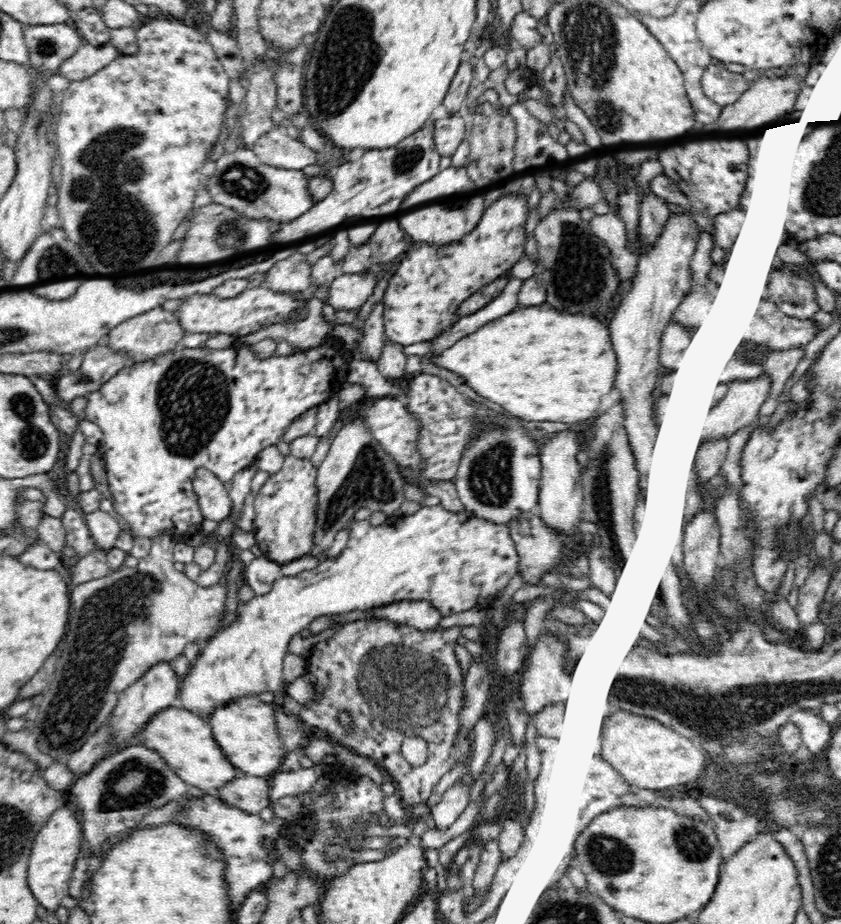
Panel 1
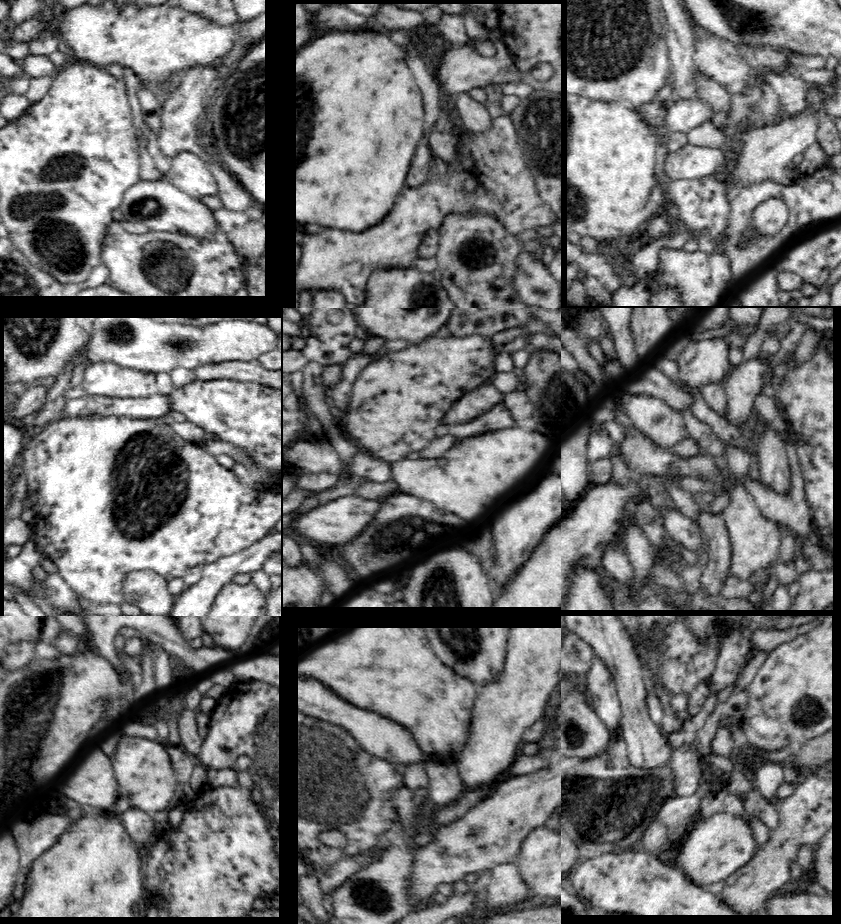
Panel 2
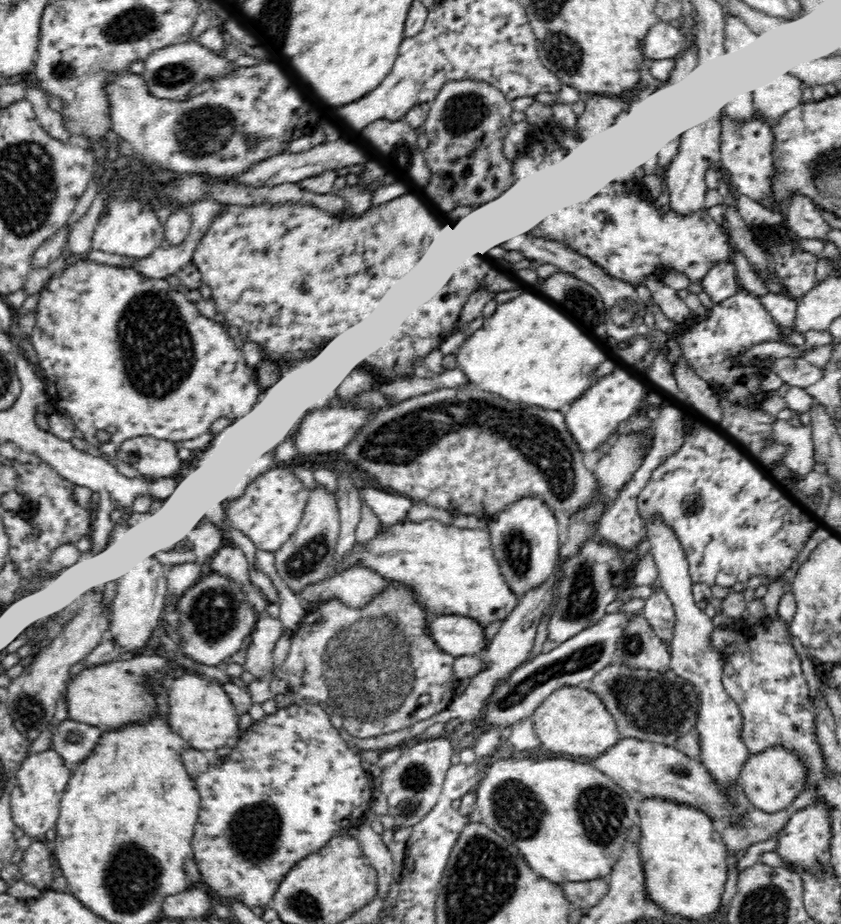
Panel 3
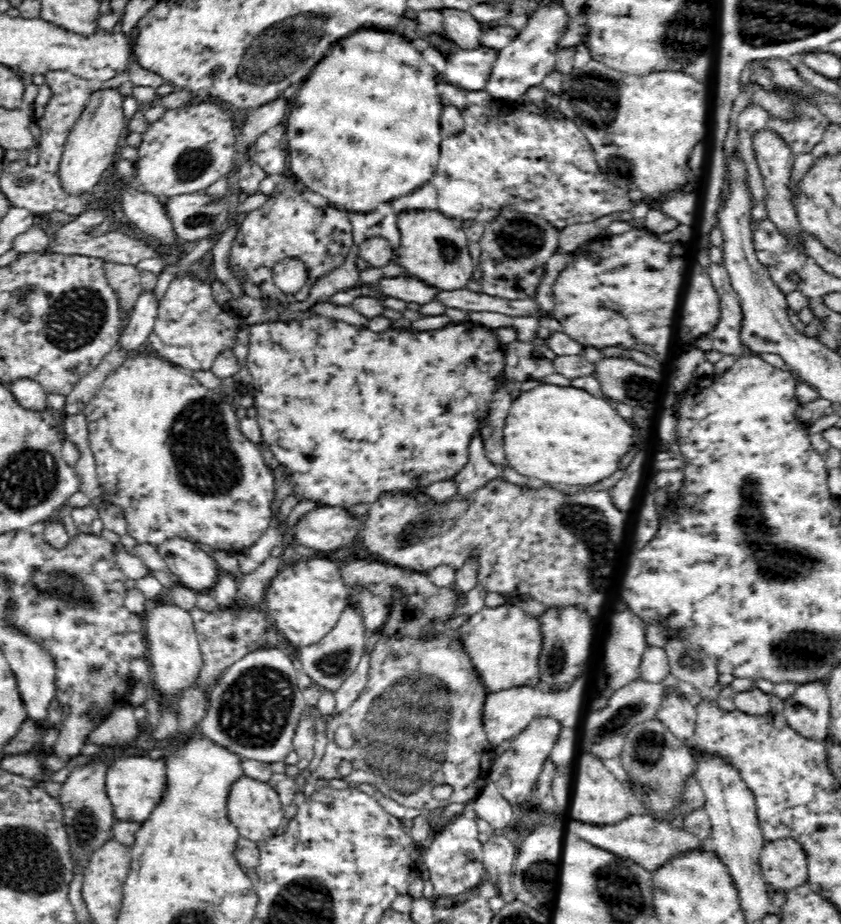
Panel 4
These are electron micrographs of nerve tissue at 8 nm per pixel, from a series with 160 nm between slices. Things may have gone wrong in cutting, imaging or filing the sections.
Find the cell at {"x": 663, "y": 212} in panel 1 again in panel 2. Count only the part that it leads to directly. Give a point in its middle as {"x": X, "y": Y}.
{"x": 593, "y": 264}

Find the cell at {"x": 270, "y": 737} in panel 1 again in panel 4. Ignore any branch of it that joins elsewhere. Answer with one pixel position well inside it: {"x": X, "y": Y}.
{"x": 254, "y": 808}

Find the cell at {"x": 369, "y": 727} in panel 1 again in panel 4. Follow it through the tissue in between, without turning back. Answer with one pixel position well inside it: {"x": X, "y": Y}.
{"x": 419, "y": 732}

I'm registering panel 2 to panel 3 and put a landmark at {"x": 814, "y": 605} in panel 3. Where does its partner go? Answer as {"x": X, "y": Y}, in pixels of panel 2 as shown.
{"x": 767, "y": 716}

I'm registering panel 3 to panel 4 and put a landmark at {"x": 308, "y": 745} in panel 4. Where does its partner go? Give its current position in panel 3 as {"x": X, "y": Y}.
{"x": 268, "y": 663}

